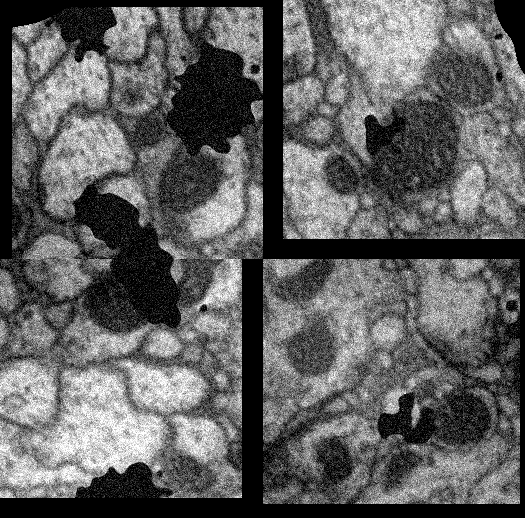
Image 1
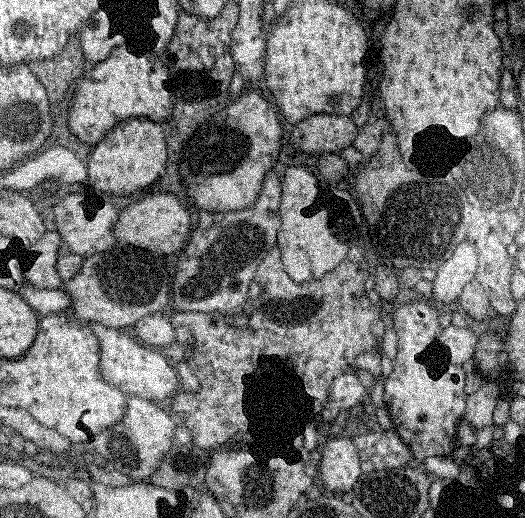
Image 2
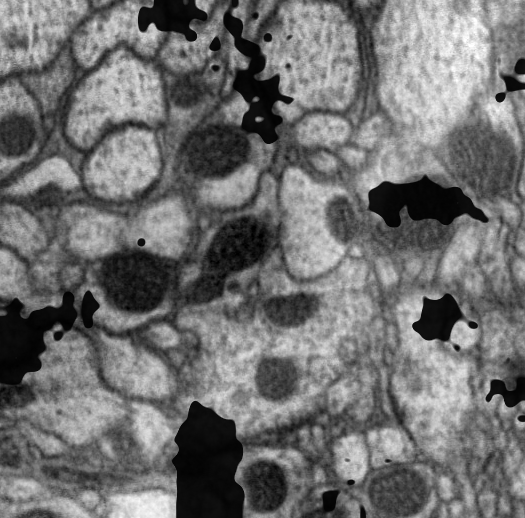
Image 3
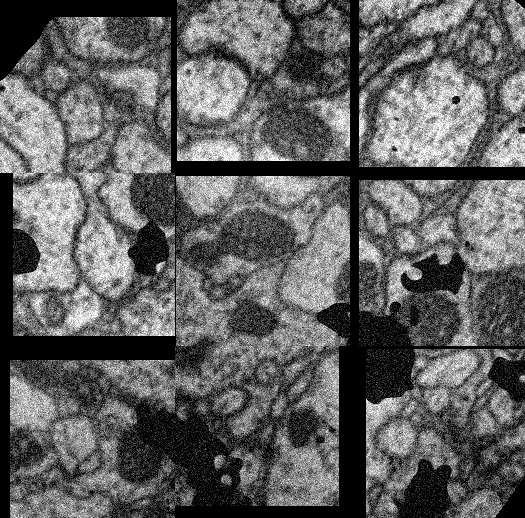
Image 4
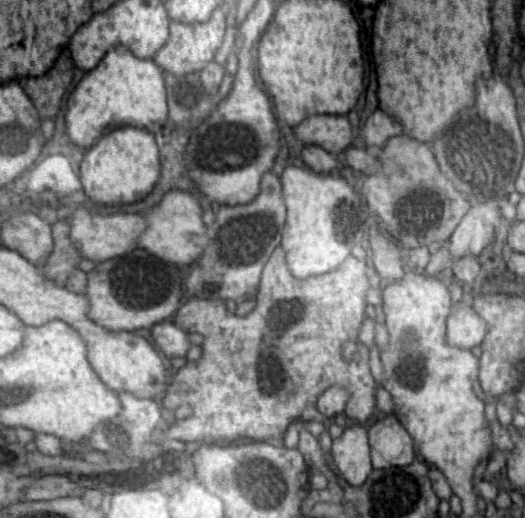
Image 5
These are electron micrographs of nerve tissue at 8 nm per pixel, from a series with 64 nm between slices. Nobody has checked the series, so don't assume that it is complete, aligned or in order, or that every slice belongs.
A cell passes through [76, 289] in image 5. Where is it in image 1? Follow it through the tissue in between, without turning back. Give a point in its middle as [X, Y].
[57, 316]

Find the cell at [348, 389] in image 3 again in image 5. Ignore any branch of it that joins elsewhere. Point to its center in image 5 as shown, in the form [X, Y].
[331, 403]

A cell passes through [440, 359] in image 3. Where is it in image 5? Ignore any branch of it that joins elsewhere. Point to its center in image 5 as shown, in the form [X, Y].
[433, 384]

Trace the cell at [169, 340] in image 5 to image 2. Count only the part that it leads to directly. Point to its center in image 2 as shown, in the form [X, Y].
[155, 331]

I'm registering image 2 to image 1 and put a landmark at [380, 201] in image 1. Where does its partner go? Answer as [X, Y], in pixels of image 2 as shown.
[367, 258]

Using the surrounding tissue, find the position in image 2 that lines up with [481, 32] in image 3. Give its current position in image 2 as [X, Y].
[490, 41]

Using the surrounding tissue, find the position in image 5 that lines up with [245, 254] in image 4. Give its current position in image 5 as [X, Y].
[243, 264]

